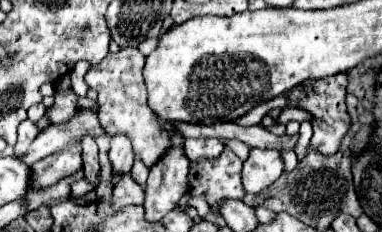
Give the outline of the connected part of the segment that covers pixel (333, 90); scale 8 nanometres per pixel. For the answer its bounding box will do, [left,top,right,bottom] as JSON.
[296,74,350,156]

